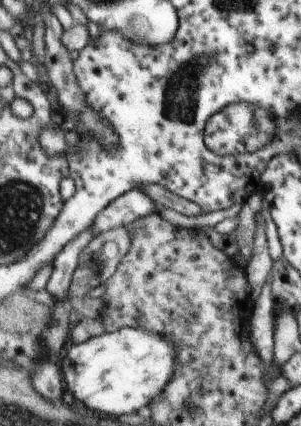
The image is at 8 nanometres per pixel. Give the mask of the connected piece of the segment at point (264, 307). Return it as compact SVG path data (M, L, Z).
M267 277L267 283L263 285L263 291L257 298L257 309L251 322L251 341L263 358L266 368L271 361L275 361L275 334L276 334L276 299L271 293L272 277Z

